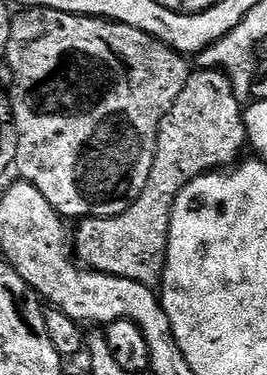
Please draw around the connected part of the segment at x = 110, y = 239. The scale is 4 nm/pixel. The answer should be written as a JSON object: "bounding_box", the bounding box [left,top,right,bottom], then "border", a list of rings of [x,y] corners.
{"bounding_box":[73,69,247,288],"border":[[[206,69],[207,71],[199,71],[188,78],[187,84],[181,89],[181,93],[177,97],[177,101],[173,101],[173,105],[167,111],[167,116],[161,121],[159,131],[155,134],[155,146],[153,148],[153,154],[151,156],[152,169],[149,173],[149,181],[145,181],[145,189],[141,193],[141,197],[137,197],[137,201],[133,201],[133,205],[129,205],[129,209],[125,209],[125,213],[121,213],[117,217],[109,217],[108,219],[80,219],[76,231],[73,231],[73,255],[80,264],[86,265],[90,270],[102,271],[107,275],[116,275],[122,279],[128,279],[129,281],[140,282],[141,285],[149,288],[154,288],[156,284],[162,280],[163,266],[167,263],[167,238],[169,237],[169,229],[173,225],[173,216],[171,210],[173,205],[183,194],[183,190],[190,187],[192,181],[197,177],[208,174],[212,171],[220,169],[227,169],[232,166],[240,158],[239,154],[242,153],[243,147],[245,151],[245,144],[247,143],[247,130],[243,125],[243,113],[244,108],[239,107],[239,103],[234,99],[233,91],[227,87],[227,83],[222,79],[220,72],[215,69]]]}

